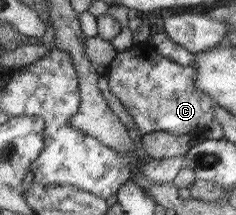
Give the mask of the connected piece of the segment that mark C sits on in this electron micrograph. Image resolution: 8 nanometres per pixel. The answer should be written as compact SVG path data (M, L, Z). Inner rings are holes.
M149 47L147 51L145 49L131 49L131 53L127 50L118 53L109 67L106 75L109 90L131 115L139 133L167 132L175 135L183 135L184 133L200 135L207 133L208 123L215 120L215 102L197 88L197 72L192 65L189 67L178 65L175 61L170 61Z

